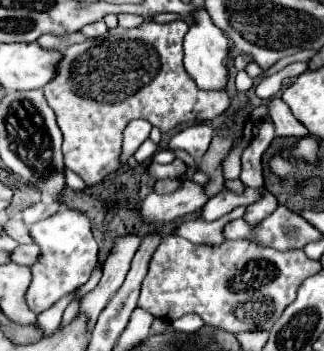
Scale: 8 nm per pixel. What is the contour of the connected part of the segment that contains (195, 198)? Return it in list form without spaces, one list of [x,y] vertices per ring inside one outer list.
[[[187,174],[179,176],[181,186],[179,190],[171,192],[171,194],[149,194],[143,202],[143,218],[145,220],[155,220],[155,222],[169,222],[175,220],[179,216],[187,216],[197,212],[199,208],[203,208],[207,204],[207,194],[205,188],[197,182],[191,182],[187,178]]]

